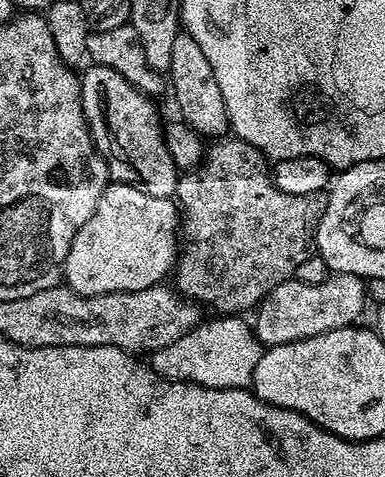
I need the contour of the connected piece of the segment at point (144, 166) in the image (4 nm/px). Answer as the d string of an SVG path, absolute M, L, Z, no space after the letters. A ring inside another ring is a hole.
M90 64L89 70L80 74L81 106L85 122L96 126L97 89L105 96L105 133L109 136L109 149L117 157L110 156L109 176L114 182L136 185L152 197L172 198L177 192L179 170L165 146L162 133L163 120L157 114L154 98L147 97L129 85L109 67Z

